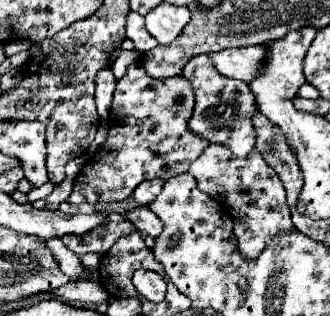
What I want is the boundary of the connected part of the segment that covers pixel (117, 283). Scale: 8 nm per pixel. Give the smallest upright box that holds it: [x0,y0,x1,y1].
[98,233,164,299]

